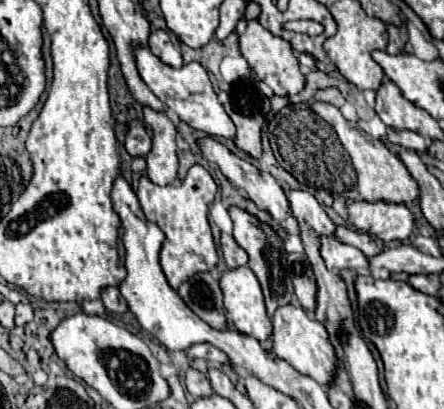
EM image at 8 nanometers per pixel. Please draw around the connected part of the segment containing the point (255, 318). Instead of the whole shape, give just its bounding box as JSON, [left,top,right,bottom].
[220,266,272,340]

